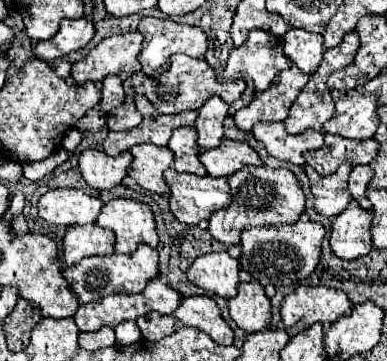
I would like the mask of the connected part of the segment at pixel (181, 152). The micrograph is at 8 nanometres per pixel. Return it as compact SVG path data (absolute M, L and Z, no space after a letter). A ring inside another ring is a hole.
M192 126L176 128L168 142L168 148L174 152L174 168L178 172L188 172L196 176L204 176L206 168L198 160L200 148L196 144L196 130Z

